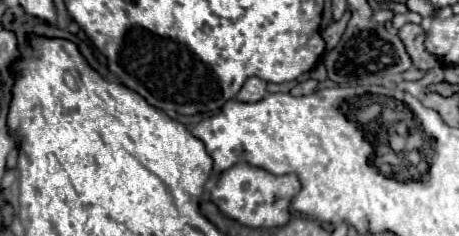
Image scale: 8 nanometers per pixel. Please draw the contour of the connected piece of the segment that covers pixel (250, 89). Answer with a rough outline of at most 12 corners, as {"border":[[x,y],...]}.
{"border":[[249,77],[237,101],[255,103],[267,93],[267,83],[257,77]]}

